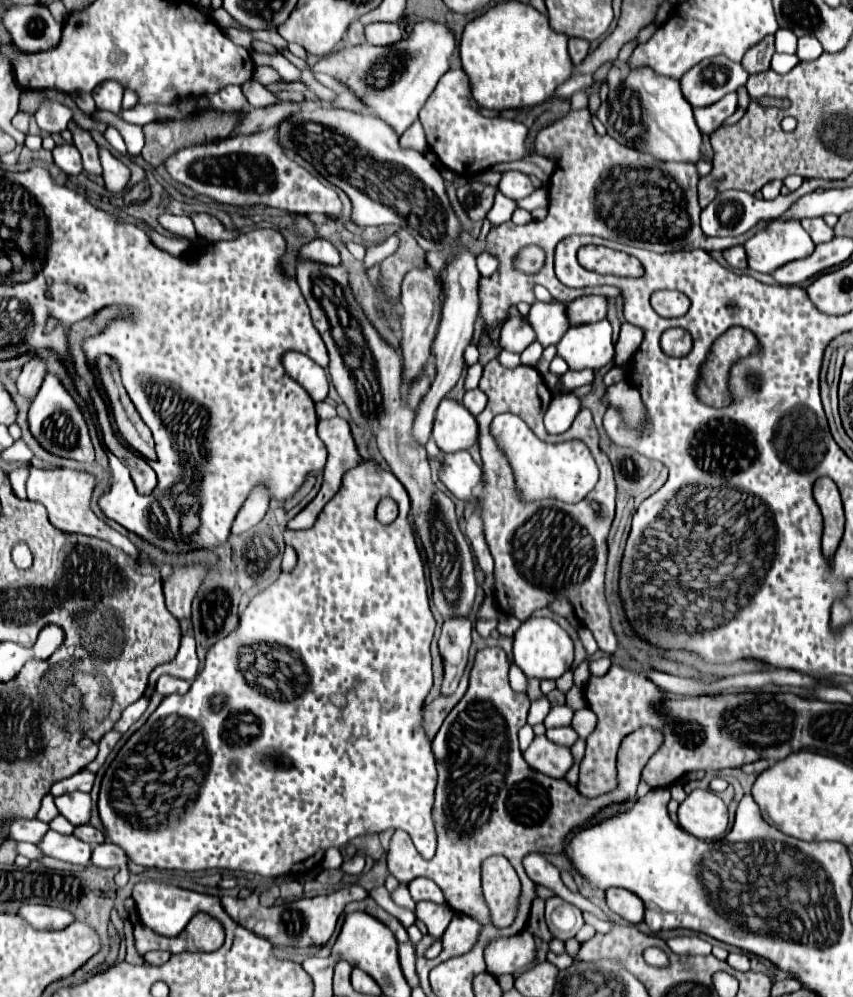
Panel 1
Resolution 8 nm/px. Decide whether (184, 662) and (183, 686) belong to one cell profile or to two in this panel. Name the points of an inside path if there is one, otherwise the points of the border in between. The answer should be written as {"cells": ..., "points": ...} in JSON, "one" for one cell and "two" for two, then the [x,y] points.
{"cells":"two","points":[[155,686],[161,675],[172,675],[172,677],[179,677],[179,679],[185,679],[186,681],[191,682]]}

